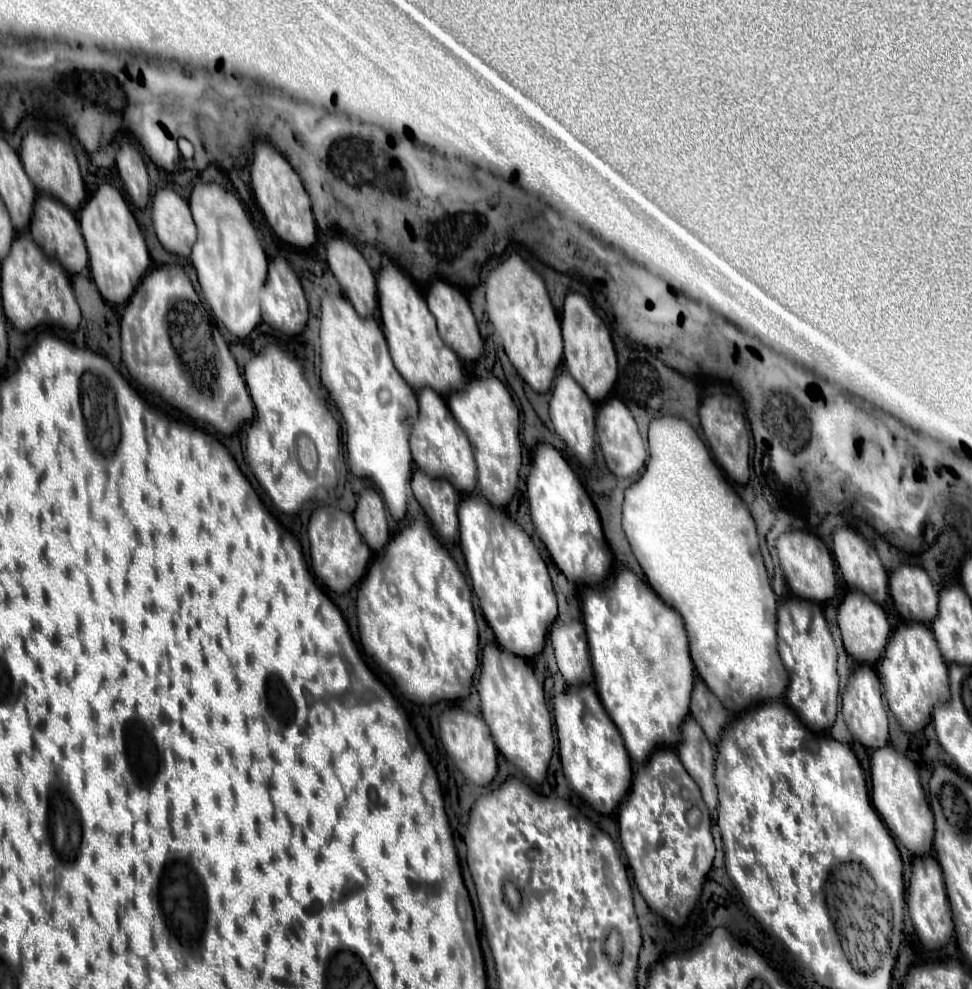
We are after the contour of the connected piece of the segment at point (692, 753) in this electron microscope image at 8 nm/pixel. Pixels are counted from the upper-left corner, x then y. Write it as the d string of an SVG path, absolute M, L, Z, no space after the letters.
M688 718L682 726L684 742L676 748L680 762L686 772L698 784L706 808L712 812L718 806L716 784L714 784L714 746L706 740L702 728L694 718Z

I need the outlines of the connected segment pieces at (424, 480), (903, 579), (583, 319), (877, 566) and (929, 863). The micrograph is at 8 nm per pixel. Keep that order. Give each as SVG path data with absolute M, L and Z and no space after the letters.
M416 470L412 478L412 492L422 506L428 522L444 544L458 540L458 504L460 494L444 478L430 478Z
M900 566L890 576L890 594L896 610L908 622L930 624L938 614L938 592L920 566Z
M568 294L562 312L562 338L564 338L564 366L568 368L570 376L586 390L586 396L600 404L608 398L616 376L618 376L618 362L616 352L610 340L610 332L600 320L600 316L592 310L592 304L582 294Z
M838 528L834 534L834 558L838 562L838 568L846 580L846 584L868 598L872 598L876 604L884 606L886 596L888 596L888 574L874 550L872 544L868 544L860 534L856 534L850 528Z
M920 856L912 864L912 878L908 886L908 912L910 912L916 936L926 950L938 950L948 944L948 940L954 934L954 922L952 922L952 910L946 898L942 870L934 856Z

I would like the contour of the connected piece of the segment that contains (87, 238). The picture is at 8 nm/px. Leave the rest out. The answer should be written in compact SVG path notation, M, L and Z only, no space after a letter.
M102 184L80 212L80 228L90 256L90 276L106 304L120 306L134 294L150 266L150 254L134 214L112 184Z

